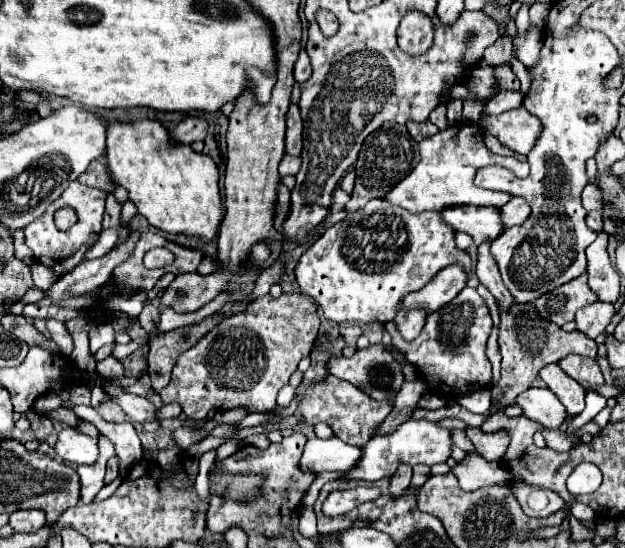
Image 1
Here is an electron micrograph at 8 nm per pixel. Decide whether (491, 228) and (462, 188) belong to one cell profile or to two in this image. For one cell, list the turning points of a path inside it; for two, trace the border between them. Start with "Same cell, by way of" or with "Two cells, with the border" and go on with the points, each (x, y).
Two cells, with the border (441, 212), (443, 208), (457, 207), (462, 205), (490, 206), (501, 208)

